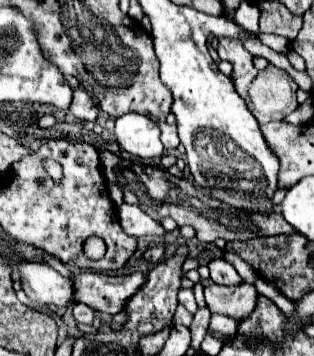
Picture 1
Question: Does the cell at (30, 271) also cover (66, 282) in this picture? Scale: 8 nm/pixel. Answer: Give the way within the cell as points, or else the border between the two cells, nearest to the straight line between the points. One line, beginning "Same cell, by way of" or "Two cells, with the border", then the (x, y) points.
Same cell, by way of (48, 281)

